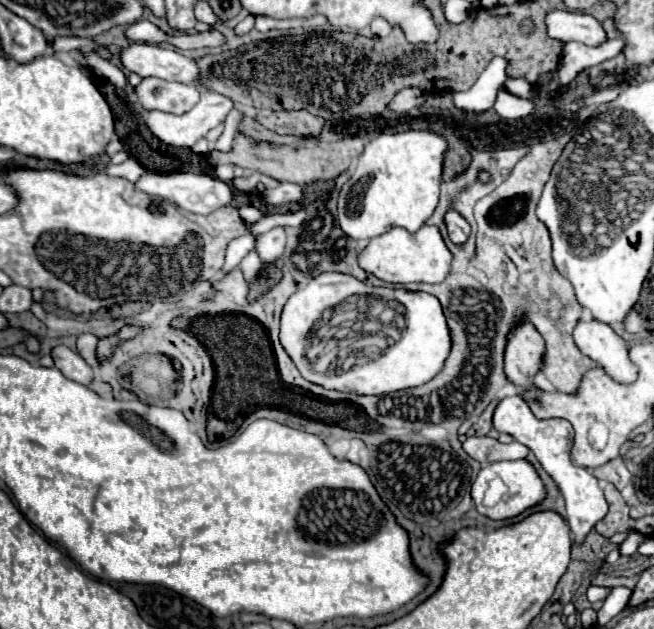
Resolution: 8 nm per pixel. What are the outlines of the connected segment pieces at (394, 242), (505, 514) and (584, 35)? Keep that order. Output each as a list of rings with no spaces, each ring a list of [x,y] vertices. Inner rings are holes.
[[[421,226],[415,234],[405,228],[391,228],[389,232],[375,236],[359,254],[359,264],[363,270],[375,274],[383,282],[391,284],[407,284],[407,282],[443,282],[449,274],[453,254],[443,242],[443,236],[437,226]]]
[[[503,460],[503,462],[493,462],[493,464],[487,464],[487,466],[481,468],[477,480],[471,486],[471,496],[475,500],[475,506],[477,506],[477,512],[479,514],[483,514],[483,516],[487,516],[491,520],[509,520],[509,518],[515,518],[515,516],[523,514],[525,510],[541,504],[545,500],[545,496],[547,496],[547,490],[545,490],[545,482],[541,480],[539,472],[535,470],[535,466],[529,460]],[[495,478],[501,478],[503,480],[505,492],[495,502],[495,506],[485,506],[483,504],[485,494],[489,490],[489,484]]]
[[[553,10],[547,14],[547,30],[551,38],[577,40],[589,46],[599,46],[607,40],[603,26],[589,14]]]

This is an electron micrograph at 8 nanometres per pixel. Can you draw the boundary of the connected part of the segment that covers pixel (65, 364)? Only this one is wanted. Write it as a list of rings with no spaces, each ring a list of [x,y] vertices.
[[[57,346],[51,352],[51,356],[55,360],[55,366],[63,372],[65,378],[69,378],[73,382],[79,382],[83,386],[89,386],[93,382],[93,368],[79,354],[71,352],[65,346]]]

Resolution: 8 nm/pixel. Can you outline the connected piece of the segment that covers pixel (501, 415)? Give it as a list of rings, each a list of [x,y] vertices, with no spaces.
[[[507,396],[499,402],[493,414],[493,426],[499,432],[511,434],[517,442],[525,444],[541,462],[543,470],[559,484],[561,494],[565,498],[565,518],[569,522],[569,528],[573,532],[573,540],[581,542],[585,534],[607,514],[607,502],[603,496],[603,490],[599,488],[597,478],[571,462],[571,446],[573,446],[573,426],[563,418],[547,418],[539,420],[531,412],[529,404],[521,396]]]

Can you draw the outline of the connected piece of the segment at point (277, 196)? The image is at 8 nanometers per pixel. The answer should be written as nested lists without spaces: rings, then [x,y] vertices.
[[[291,182],[279,184],[273,190],[265,190],[265,200],[267,200],[267,204],[273,204],[273,206],[281,206],[287,202],[299,202],[301,198],[303,198],[303,188],[299,184],[291,184]]]

